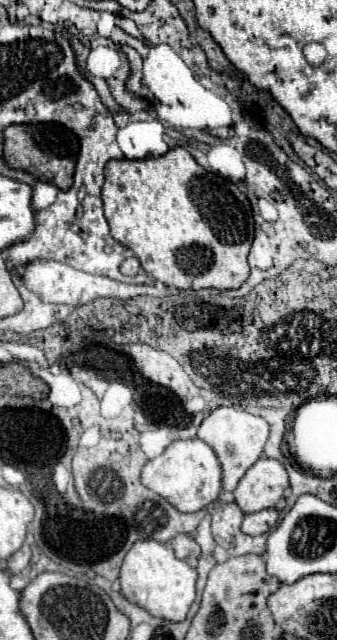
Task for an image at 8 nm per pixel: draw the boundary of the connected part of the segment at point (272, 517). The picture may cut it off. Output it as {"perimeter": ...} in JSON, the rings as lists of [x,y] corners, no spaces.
{"perimeter":[[[264,509],[258,513],[250,513],[244,517],[240,529],[246,535],[262,535],[266,531],[270,531],[278,521],[278,511],[276,509]]]}

